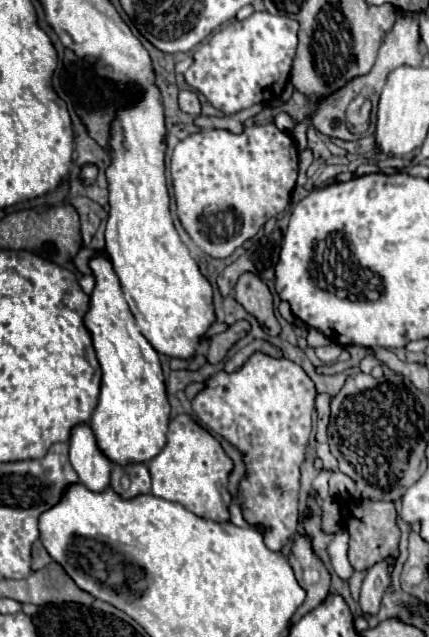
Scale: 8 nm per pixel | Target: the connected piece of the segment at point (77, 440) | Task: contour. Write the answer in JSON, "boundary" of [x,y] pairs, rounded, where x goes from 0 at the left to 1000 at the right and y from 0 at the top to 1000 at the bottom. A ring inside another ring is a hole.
{"boundary":[[[184,666],[161,691],[161,719],[184,744],[189,760],[212,772],[240,772],[254,766],[263,728],[226,703],[221,684],[203,666]]]}

